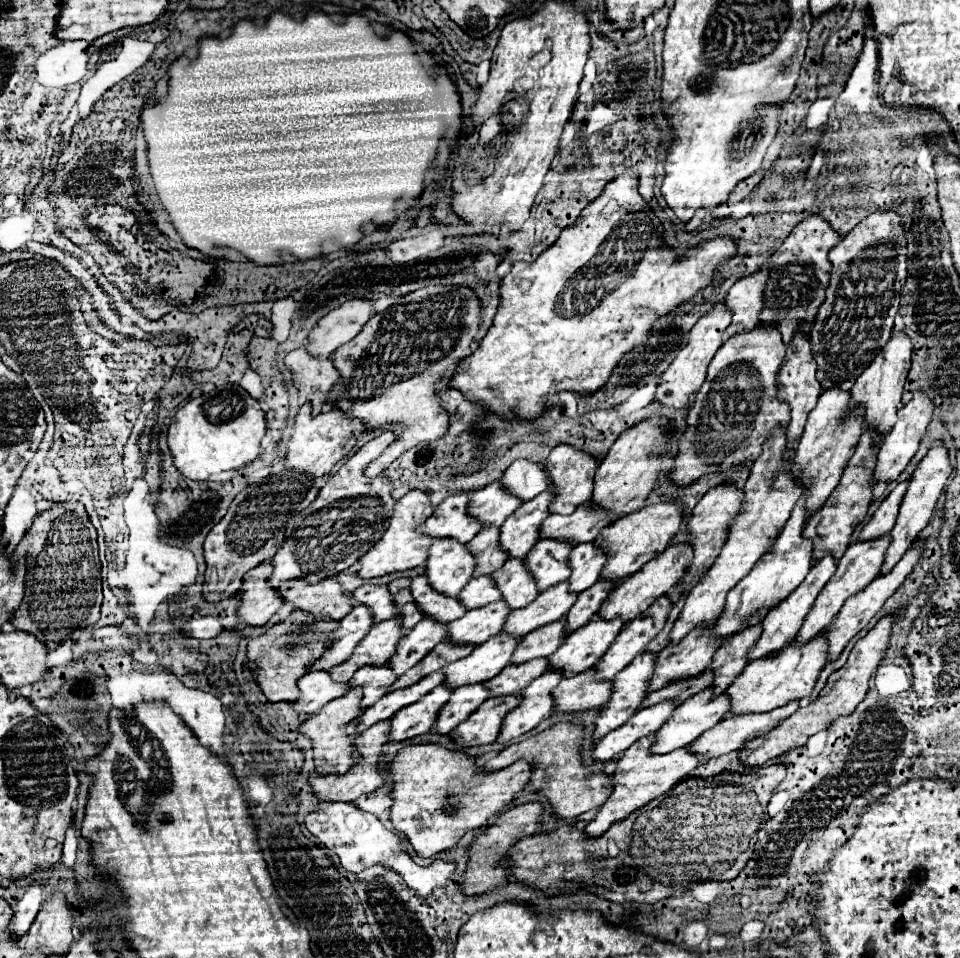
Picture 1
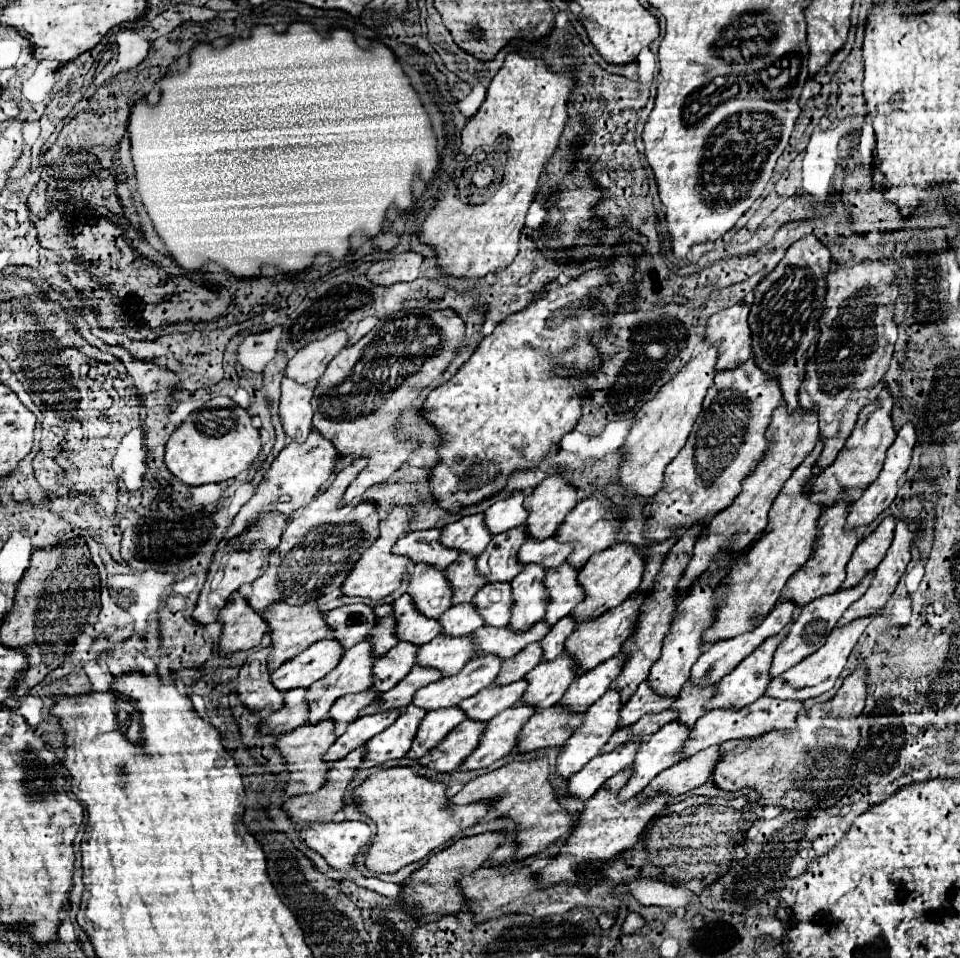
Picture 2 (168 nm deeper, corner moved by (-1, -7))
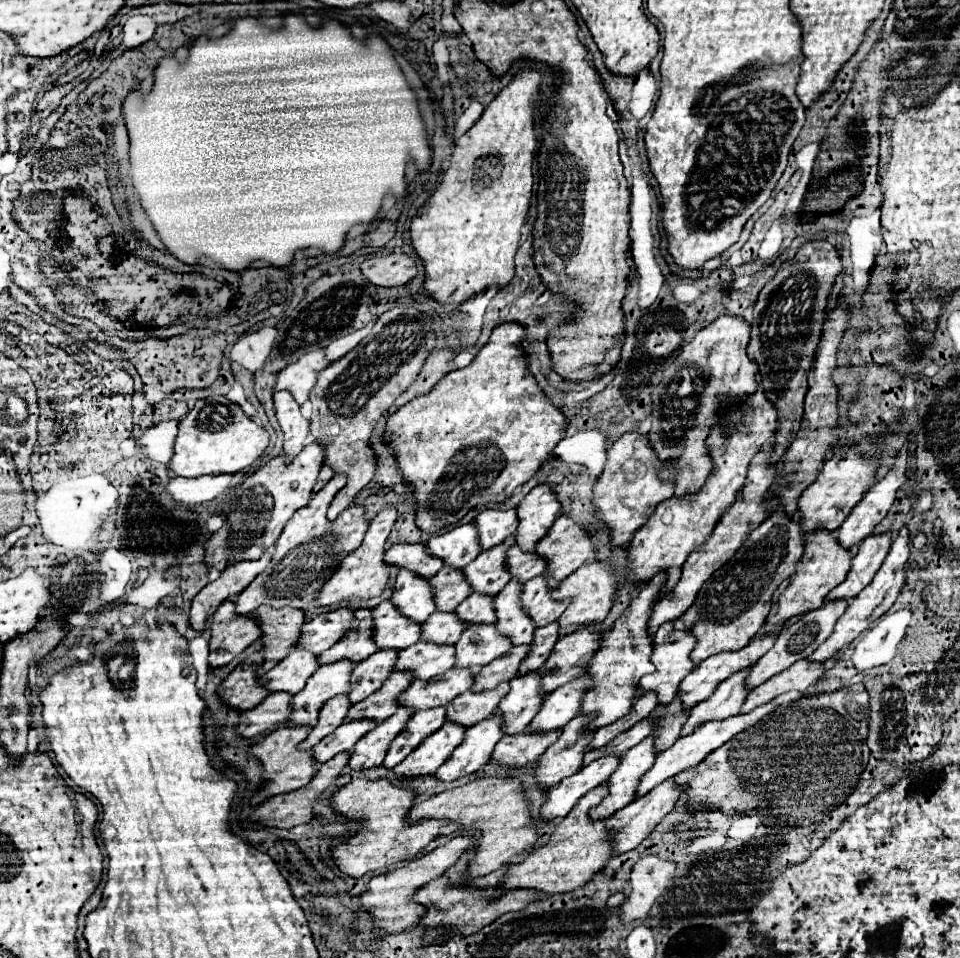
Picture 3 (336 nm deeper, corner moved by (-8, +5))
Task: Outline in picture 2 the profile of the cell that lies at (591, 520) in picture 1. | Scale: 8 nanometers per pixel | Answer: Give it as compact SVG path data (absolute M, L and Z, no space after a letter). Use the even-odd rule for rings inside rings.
M549 537L545 541L527 539L519 551L519 559L521 559L521 565L541 563L541 567L545 569L553 569L567 559L571 549L573 549L573 543L559 543L555 541L555 537Z

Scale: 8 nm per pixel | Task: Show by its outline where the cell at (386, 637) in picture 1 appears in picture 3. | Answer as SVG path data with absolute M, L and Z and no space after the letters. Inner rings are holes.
M340 659L336 663L328 663L318 667L318 671L308 679L304 691L296 693L292 699L292 719L288 719L290 725L316 725L320 707L340 695L352 691L352 671L354 661Z

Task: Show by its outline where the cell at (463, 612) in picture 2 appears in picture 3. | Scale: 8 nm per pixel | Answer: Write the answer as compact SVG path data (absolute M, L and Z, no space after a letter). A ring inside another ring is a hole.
M434 611L424 621L424 641L434 643L456 643L466 629L466 621L460 619L456 611Z

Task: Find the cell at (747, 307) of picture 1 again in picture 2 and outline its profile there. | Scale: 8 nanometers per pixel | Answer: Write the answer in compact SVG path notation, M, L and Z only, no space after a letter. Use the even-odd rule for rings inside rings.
M745 303L733 305L709 317L705 341L717 343L717 365L715 371L729 371L739 367L751 357L751 333L747 325L749 307Z

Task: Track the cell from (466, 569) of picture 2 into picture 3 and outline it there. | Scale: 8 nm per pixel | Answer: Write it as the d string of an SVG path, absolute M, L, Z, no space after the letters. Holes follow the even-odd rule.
M448 565L432 577L432 587L436 587L436 603L440 611L454 611L472 593L462 569Z

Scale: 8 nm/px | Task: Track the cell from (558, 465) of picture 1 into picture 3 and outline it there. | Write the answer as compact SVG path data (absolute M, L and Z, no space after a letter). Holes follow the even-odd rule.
M544 483L534 487L518 505L518 531L516 541L520 547L532 551L536 543L548 533L556 517L560 515L560 501L552 491L552 485Z

